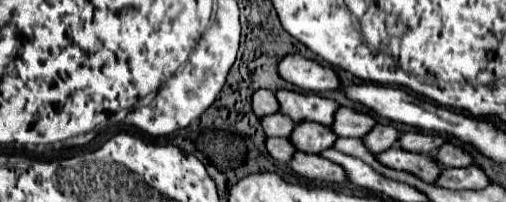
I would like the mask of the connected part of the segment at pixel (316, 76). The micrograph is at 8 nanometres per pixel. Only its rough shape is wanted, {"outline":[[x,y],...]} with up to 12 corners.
{"outline":[[300,54],[278,64],[280,76],[308,92],[338,90],[330,66]]}

